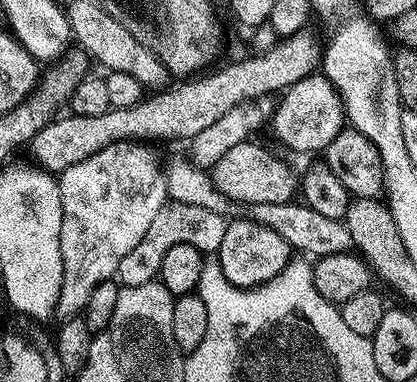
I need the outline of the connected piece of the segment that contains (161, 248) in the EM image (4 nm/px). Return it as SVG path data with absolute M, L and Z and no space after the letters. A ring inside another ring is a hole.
M173 201L166 204L154 216L146 236L122 260L118 271L120 286L137 286L153 281L160 273L160 265L170 248L174 244L194 244L202 252L219 251L222 238L226 236L228 222L223 213L212 212L204 207L195 207L194 204Z

